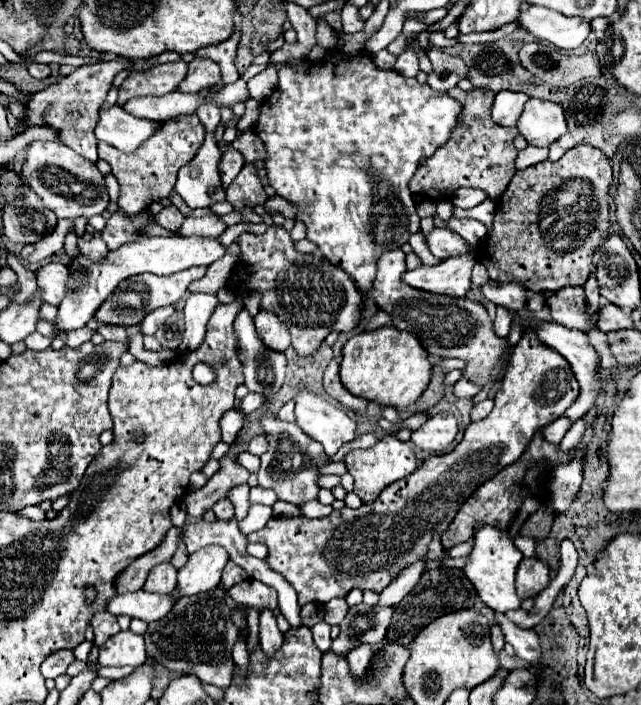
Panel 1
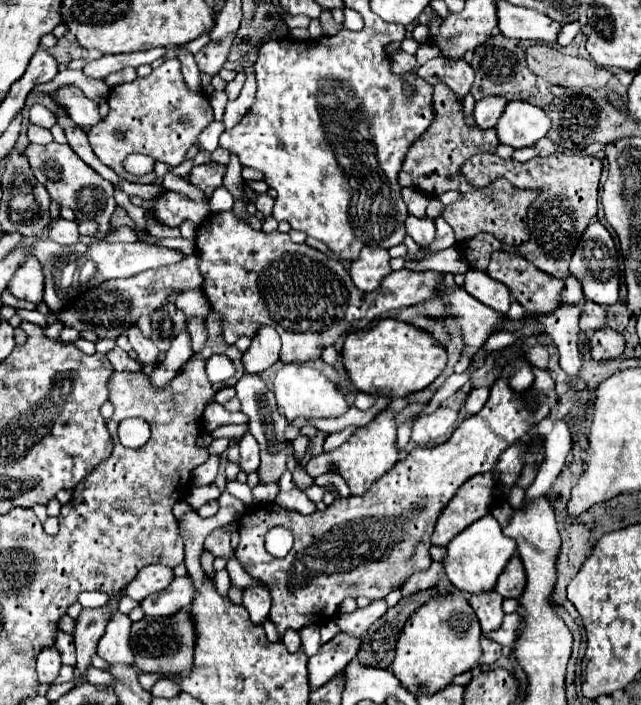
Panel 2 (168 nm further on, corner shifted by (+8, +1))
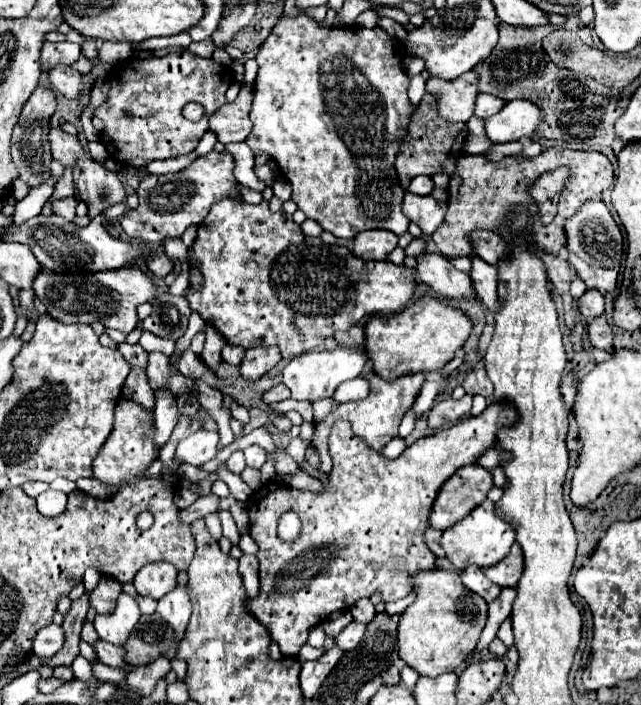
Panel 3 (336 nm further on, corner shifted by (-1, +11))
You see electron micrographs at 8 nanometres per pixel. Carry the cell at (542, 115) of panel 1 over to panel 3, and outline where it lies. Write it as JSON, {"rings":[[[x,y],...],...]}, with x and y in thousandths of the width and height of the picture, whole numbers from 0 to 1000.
{"rings":[[[803,140],[794,143],[772,166],[757,169],[757,189],[769,203],[794,203],[794,200],[810,200],[810,197],[832,197],[835,183],[847,174],[847,157],[822,140]]]}

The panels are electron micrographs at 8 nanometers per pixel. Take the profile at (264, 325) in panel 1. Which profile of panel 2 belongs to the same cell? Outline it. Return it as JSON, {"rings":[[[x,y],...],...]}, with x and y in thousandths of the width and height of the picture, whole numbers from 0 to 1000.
{"rings":[[[409,464],[409,470],[402,470],[402,475],[393,481],[390,495],[378,504],[381,526],[384,529],[415,526],[421,518],[434,512],[434,501],[437,501],[434,472],[421,464]]]}

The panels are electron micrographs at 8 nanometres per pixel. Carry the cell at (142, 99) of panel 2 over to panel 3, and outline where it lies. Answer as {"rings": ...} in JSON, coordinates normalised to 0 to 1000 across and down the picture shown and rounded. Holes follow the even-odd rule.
{"rings":[[[292,70],[257,81],[201,84],[179,92],[170,104],[173,126],[167,143],[148,155],[148,163],[164,174],[158,200],[173,223],[201,237],[226,237],[242,226],[298,217],[326,183],[329,160],[351,149],[351,129],[360,121],[360,112],[360,95],[339,92],[329,84],[314,84]],[[295,143],[320,152],[320,163],[307,174],[298,174],[282,163],[285,149]],[[195,160],[204,160],[207,169],[198,172]]]}

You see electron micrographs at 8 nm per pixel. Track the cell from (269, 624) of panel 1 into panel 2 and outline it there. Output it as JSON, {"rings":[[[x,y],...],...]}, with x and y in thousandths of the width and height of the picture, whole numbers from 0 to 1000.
{"rings":[[[390,830],[378,838],[378,858],[387,864],[393,884],[409,884],[421,867],[421,841],[409,830]]]}

